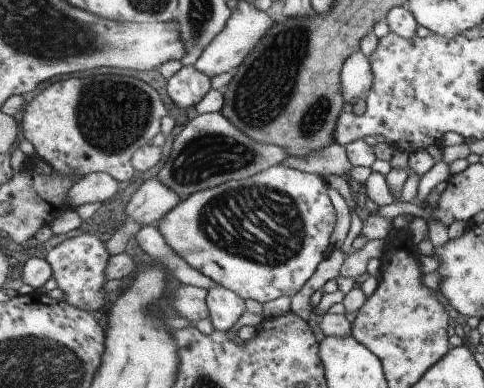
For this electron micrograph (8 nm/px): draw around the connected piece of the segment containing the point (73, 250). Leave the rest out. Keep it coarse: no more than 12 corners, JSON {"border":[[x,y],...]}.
{"border":[[79,234],[47,255],[75,307],[105,307],[106,237]]}

